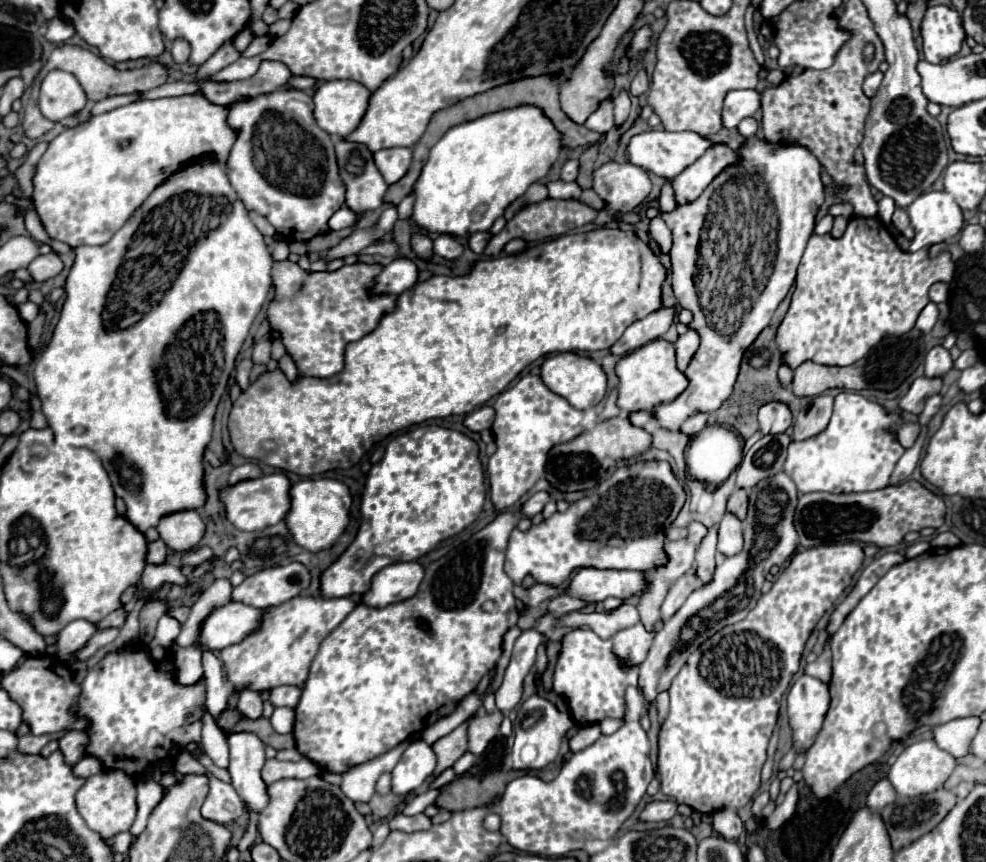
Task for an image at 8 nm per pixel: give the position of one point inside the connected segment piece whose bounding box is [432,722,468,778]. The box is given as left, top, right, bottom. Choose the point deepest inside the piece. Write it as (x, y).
(448, 749)

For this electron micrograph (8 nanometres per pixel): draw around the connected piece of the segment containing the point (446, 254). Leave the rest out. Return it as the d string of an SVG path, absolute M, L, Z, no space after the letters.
M440 234L434 238L434 252L446 260L456 260L462 254L462 250L462 244L448 234Z

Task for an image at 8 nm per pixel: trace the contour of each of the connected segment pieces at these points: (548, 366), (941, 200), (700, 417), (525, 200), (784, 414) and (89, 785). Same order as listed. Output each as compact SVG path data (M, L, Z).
M560 352L560 354L552 354L542 362L542 382L558 396L566 398L574 408L578 410L588 410L594 408L606 394L606 374L600 368L600 364L596 364L592 358L588 356L578 356L574 352Z
M924 192L906 208L910 224L914 228L914 240L910 250L920 250L936 242L954 238L962 226L962 210L948 192Z
M696 414L696 416L692 416L690 420L686 420L680 430L682 430L686 436L694 436L694 434L698 434L698 432L706 426L706 420L708 420L708 414Z
M532 184L532 186L530 186L518 200L514 200L514 202L506 208L504 218L510 220L518 210L522 210L522 208L528 206L528 204L536 204L536 202L544 200L546 196L548 196L548 188L546 188L546 184Z
M768 402L758 412L760 432L766 434L784 434L792 426L792 414L786 404Z
M104 770L96 776L90 776L76 794L76 808L84 822L104 840L116 836L118 832L130 830L136 818L136 780L122 770Z

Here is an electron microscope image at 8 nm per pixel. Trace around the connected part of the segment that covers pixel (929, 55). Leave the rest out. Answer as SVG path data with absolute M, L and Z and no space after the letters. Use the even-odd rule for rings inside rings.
M950 6L928 8L920 24L920 34L924 40L924 58L932 64L954 56L966 38L962 16Z

